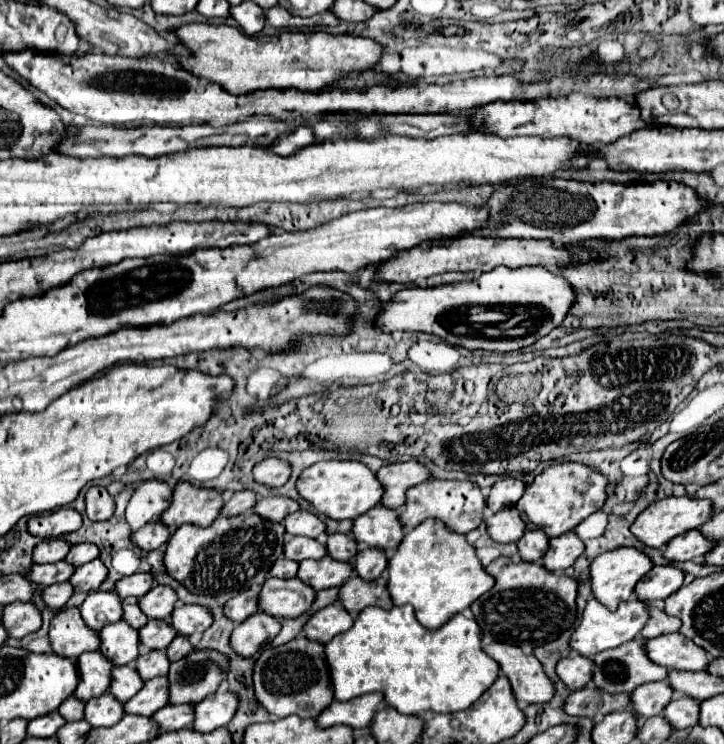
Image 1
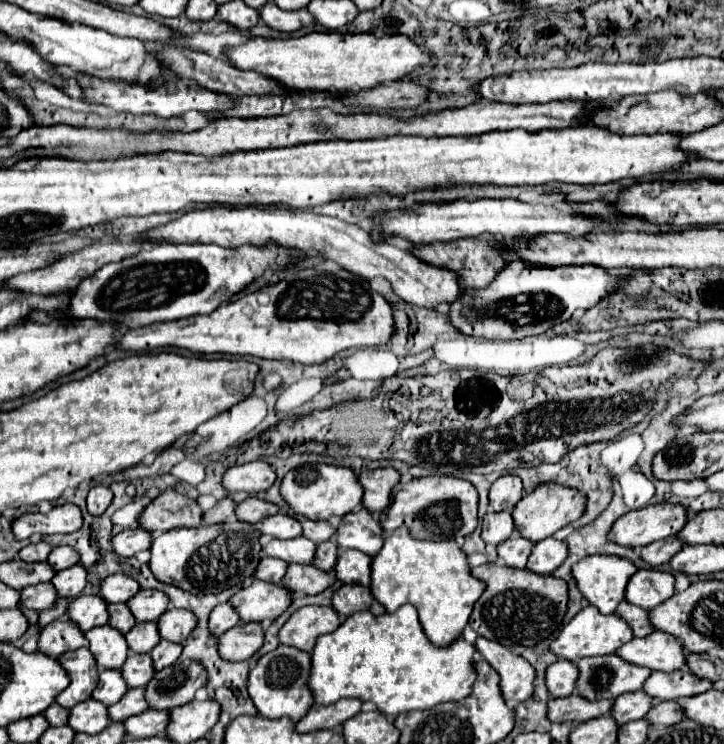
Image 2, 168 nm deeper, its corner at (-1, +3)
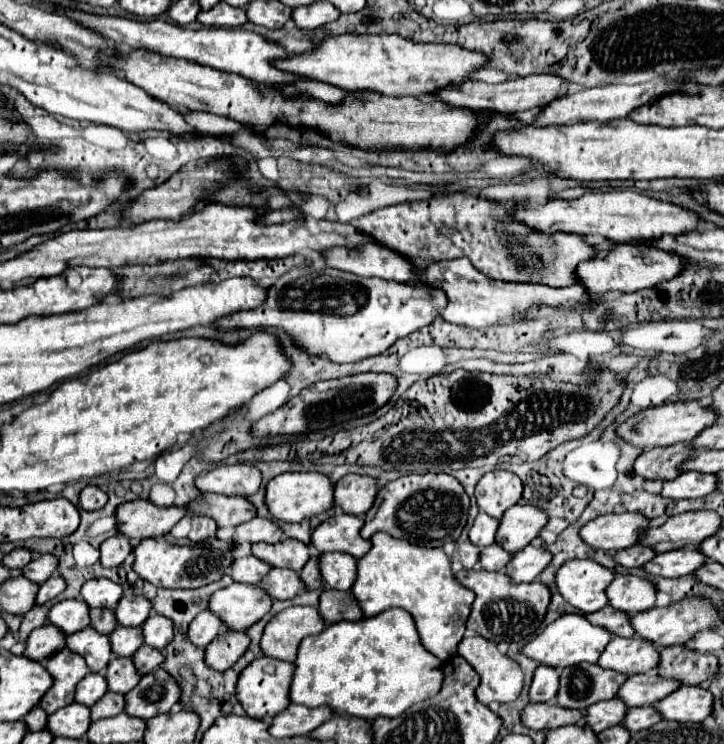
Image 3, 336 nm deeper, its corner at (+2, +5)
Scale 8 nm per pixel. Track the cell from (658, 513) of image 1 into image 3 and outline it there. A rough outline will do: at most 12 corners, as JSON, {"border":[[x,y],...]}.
{"border":[[638,512],[604,514],[580,528],[594,550],[634,546],[650,522]]}

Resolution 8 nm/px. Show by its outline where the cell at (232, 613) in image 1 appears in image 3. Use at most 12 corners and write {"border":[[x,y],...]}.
{"border":[[200,612],[188,626],[194,646],[208,646],[222,622],[212,612]]}

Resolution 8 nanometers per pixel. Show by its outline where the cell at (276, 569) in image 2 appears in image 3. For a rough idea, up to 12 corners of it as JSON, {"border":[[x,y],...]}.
{"border":[[256,556],[234,558],[234,582],[258,584],[270,566]]}

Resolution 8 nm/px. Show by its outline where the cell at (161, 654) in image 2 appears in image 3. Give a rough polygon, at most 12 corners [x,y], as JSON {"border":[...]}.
{"border":[[138,648],[132,662],[138,674],[146,676],[162,664],[156,648]]}

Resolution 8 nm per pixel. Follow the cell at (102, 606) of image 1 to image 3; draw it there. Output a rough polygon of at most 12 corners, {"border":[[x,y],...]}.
{"border":[[62,600],[50,608],[46,624],[62,634],[90,624],[82,600]]}

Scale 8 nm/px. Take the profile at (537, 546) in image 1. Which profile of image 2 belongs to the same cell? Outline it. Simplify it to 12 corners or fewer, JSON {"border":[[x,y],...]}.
{"border":[[511,536],[497,546],[499,562],[525,568],[533,542]]}

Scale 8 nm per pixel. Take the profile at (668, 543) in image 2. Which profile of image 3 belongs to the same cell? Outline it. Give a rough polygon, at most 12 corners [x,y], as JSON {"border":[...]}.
{"border":[[634,544],[614,552],[614,562],[640,568],[656,556],[654,550]]}

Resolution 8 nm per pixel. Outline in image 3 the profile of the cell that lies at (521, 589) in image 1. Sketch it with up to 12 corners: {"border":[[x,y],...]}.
{"border":[[460,570],[476,600],[466,628],[490,642],[538,632],[550,604],[540,582]]}

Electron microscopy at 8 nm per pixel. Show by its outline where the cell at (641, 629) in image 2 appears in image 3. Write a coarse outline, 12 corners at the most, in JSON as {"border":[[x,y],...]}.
{"border":[[604,606],[588,614],[590,624],[614,636],[634,636],[628,616]]}

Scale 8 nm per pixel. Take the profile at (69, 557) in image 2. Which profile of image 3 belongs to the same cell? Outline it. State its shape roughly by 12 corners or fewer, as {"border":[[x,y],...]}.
{"border":[[36,556],[22,576],[44,584],[56,572],[54,556]]}

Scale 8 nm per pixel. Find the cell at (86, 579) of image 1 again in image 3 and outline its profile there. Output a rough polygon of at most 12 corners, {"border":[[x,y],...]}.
{"border":[[54,574],[40,586],[36,604],[54,600],[66,582]]}

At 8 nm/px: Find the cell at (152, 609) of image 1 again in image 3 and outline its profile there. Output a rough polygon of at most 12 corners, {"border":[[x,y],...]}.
{"border":[[122,596],[114,616],[118,626],[138,628],[150,614],[142,596]]}

